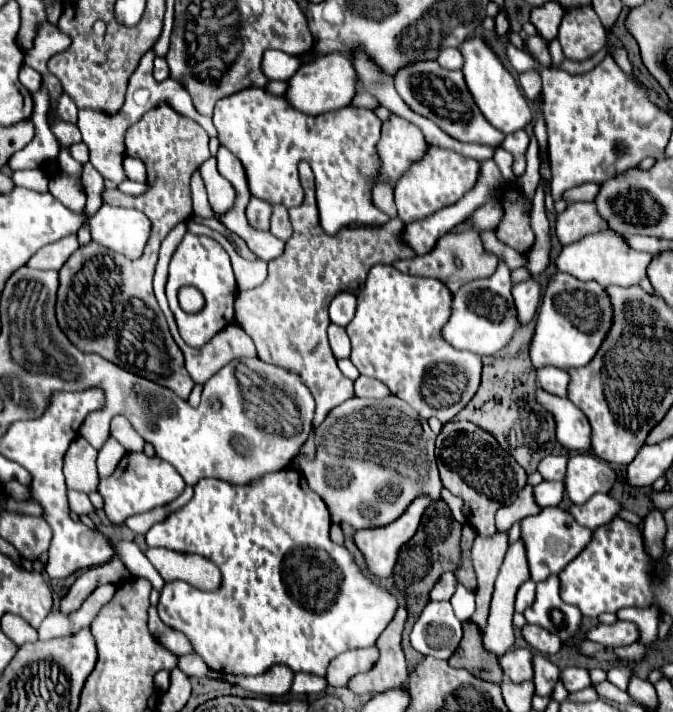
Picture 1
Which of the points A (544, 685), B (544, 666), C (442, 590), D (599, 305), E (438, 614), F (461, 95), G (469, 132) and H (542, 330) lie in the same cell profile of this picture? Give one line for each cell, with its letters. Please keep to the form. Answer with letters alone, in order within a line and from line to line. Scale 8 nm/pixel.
A B
C
D H
E
F G

